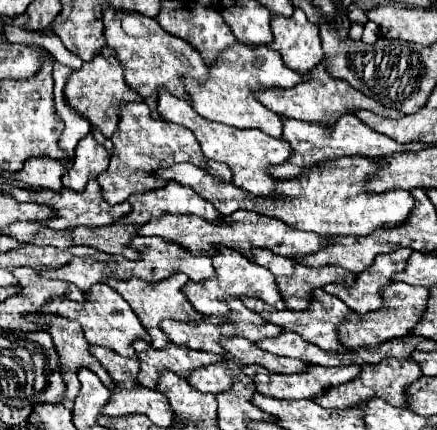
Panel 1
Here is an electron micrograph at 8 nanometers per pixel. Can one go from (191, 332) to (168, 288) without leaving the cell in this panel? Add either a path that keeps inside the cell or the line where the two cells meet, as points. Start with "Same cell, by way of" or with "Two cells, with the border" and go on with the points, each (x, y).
Two cells, with the border (170, 342), (170, 339), (167, 337), (167, 335), (163, 333), (163, 331), (161, 331), (159, 325), (165, 319), (174, 319), (175, 321), (181, 321)

